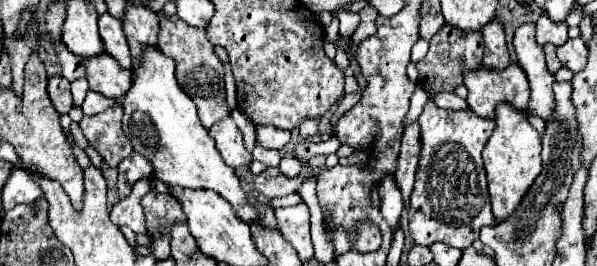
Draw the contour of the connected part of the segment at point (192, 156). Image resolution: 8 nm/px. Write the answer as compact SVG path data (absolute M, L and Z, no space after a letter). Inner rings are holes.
M150 45L142 47L140 63L132 69L132 85L122 97L124 133L130 137L134 151L154 165L154 175L166 185L212 189L224 197L236 213L240 211L242 221L258 221L258 213L248 205L240 179L234 175L234 169L222 161L208 131L202 129L196 105L180 89L174 69L176 63L172 57L166 57L160 49Z

